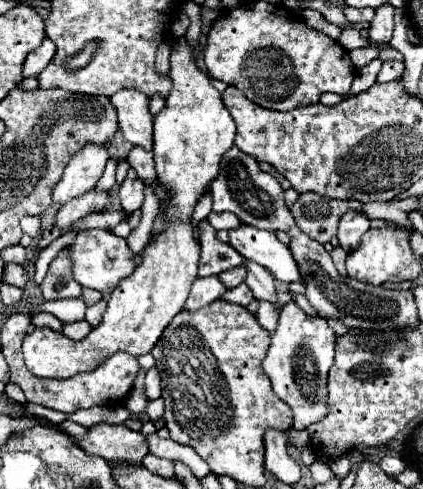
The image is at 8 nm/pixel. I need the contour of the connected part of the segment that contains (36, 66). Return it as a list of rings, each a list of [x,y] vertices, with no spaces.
[[[46,38],[40,48],[36,48],[34,52],[30,52],[30,54],[26,56],[24,66],[22,66],[22,76],[24,76],[24,78],[32,78],[32,76],[36,78],[36,76],[48,66],[48,62],[50,62],[52,56],[54,56],[54,52],[56,52],[54,44]]]

